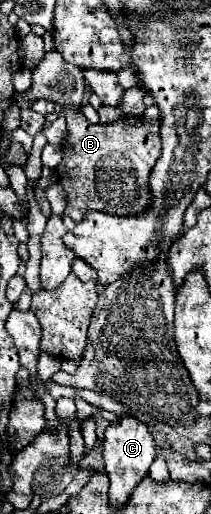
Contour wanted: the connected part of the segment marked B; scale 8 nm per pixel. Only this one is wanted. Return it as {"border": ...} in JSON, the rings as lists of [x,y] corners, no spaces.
{"border":[[[63,106],[61,112],[67,118],[67,138],[63,142],[63,160],[55,174],[67,194],[65,214],[81,222],[89,210],[117,216],[143,212],[151,202],[149,172],[161,152],[159,120],[135,118],[135,124],[129,120],[91,124],[79,108]]]}

